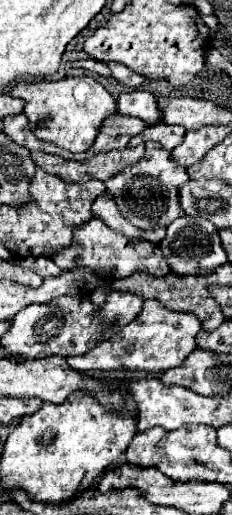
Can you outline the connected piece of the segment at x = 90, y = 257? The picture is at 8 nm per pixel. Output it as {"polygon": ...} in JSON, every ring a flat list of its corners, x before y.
{"polygon":[[96,218,88,220,88,224,84,224,82,228,76,228,72,244,68,248,60,248,60,252,56,252,56,256,52,256,52,260,62,270,88,268,110,280,126,278,136,272,148,272,152,276,166,276,170,272,170,268,156,244,146,242,146,240,130,240,118,232,112,232,106,224,102,224,102,220,96,220]]}

